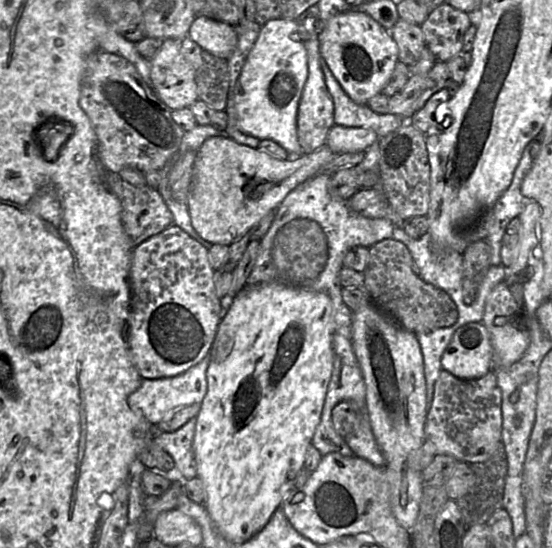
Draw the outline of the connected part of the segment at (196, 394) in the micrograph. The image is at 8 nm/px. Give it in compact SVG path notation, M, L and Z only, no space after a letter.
M209 355L183 374L170 378L145 379L129 395L128 403L132 410L141 414L151 425L157 426L166 416L189 406L201 406L207 393L207 369Z

